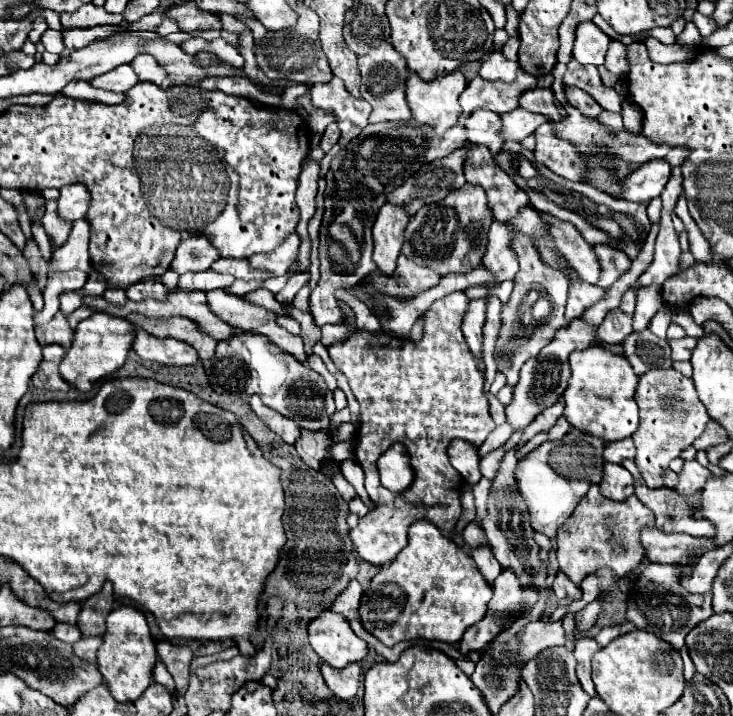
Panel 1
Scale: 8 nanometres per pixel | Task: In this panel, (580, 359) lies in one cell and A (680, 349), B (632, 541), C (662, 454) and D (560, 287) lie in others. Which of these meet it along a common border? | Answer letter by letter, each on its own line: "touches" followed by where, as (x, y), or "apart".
A: apart
B: apart
C: touches (637, 408)
D: apart

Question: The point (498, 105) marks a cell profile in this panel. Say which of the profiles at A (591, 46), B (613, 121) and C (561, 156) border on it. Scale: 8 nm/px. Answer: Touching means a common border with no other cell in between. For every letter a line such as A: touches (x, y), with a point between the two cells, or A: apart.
A: apart
B: apart
C: apart

